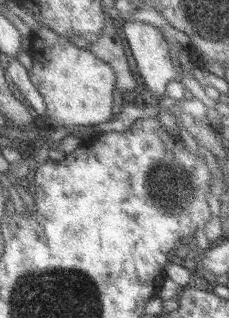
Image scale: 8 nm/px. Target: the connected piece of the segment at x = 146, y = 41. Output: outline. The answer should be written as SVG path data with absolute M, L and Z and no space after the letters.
M129 20L121 26L121 30L127 42L127 48L135 61L141 84L151 96L162 98L165 85L169 80L183 79L181 66L178 74L169 59L168 50L175 45L167 45L157 27L143 22Z

